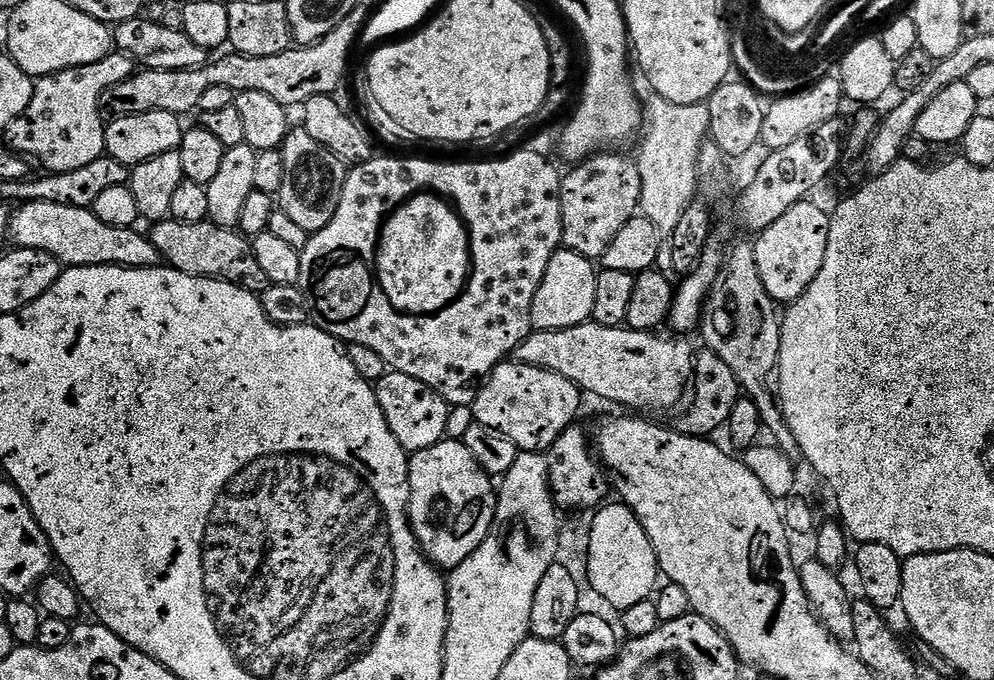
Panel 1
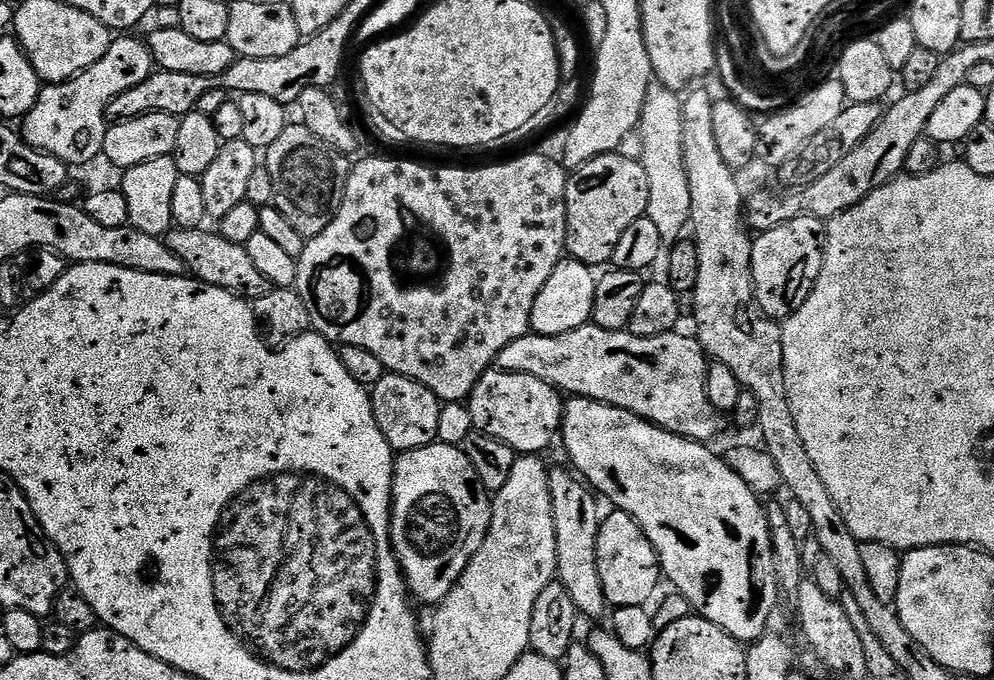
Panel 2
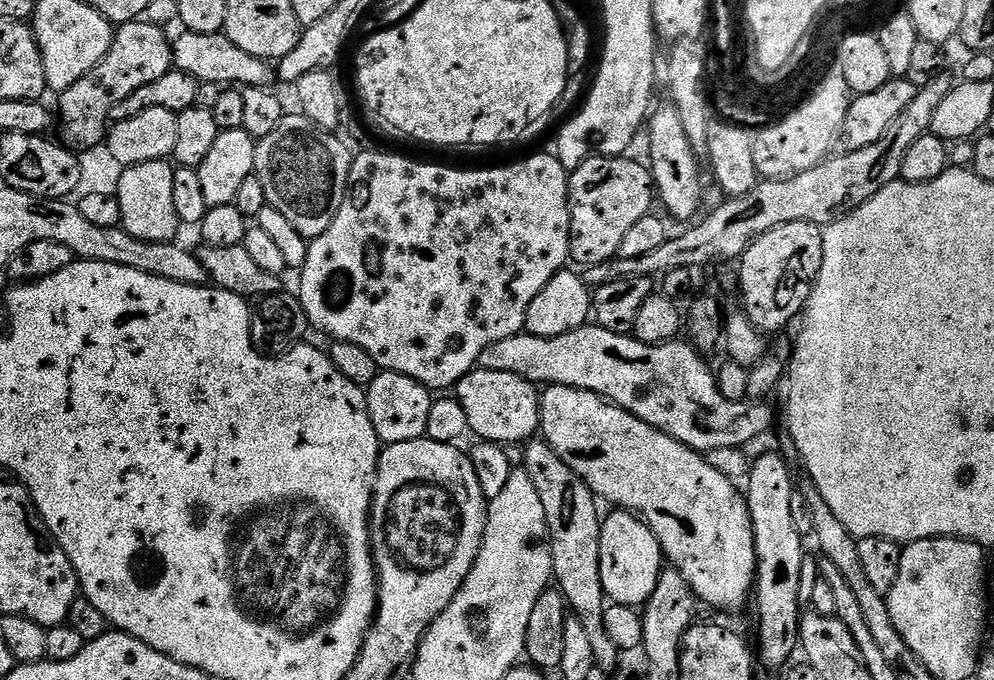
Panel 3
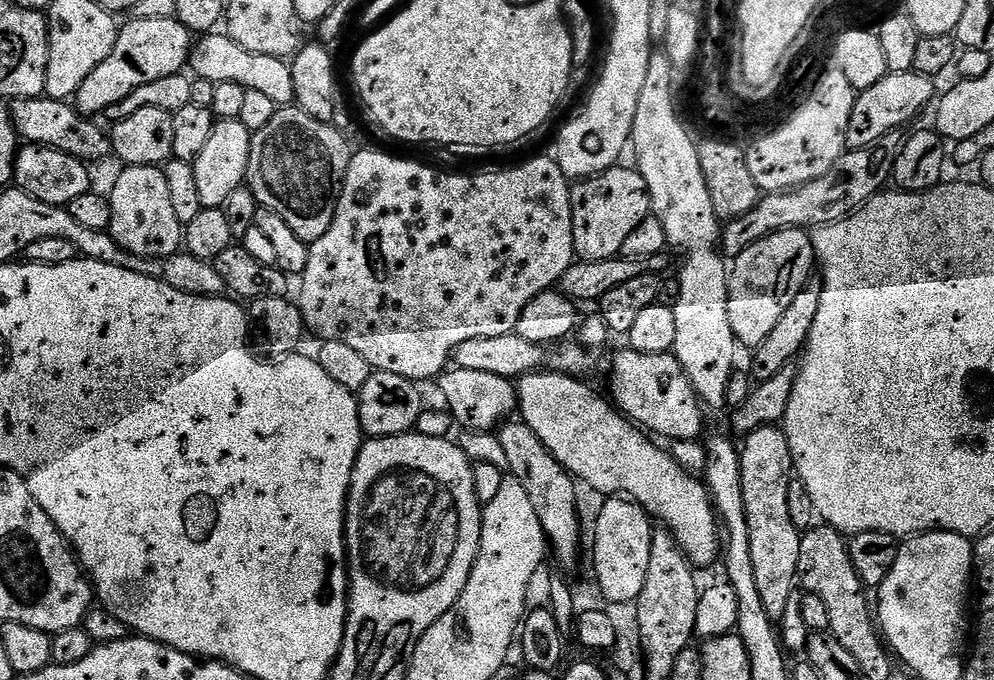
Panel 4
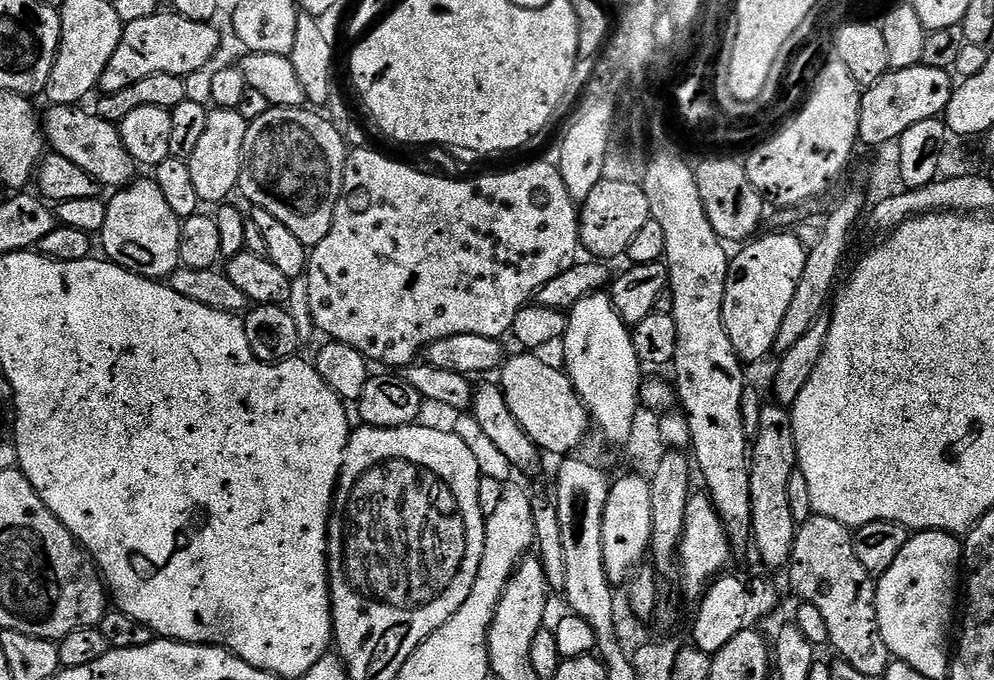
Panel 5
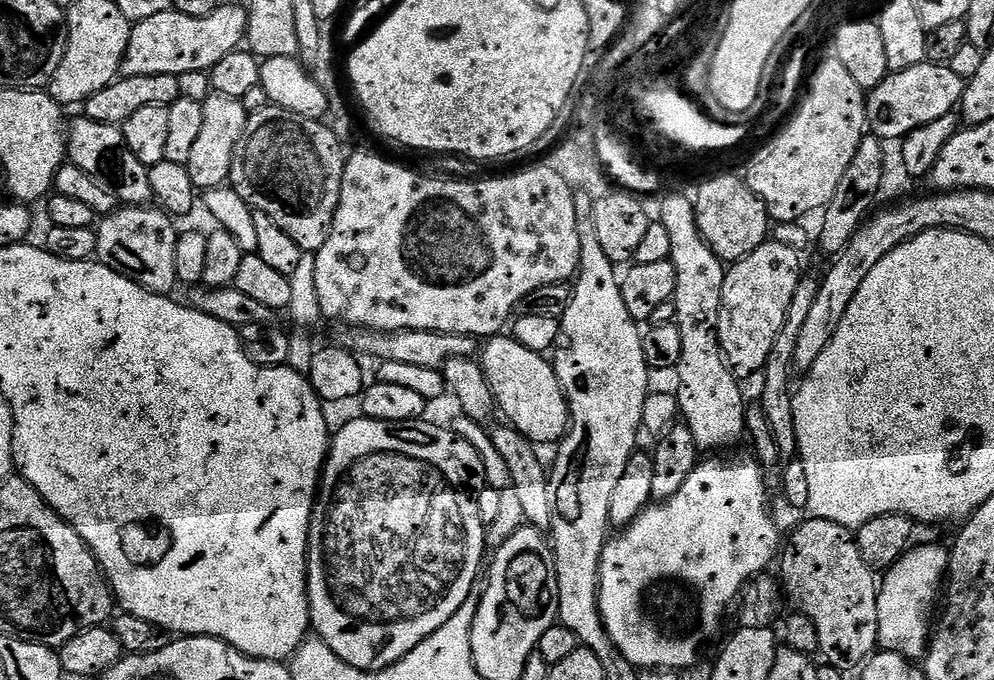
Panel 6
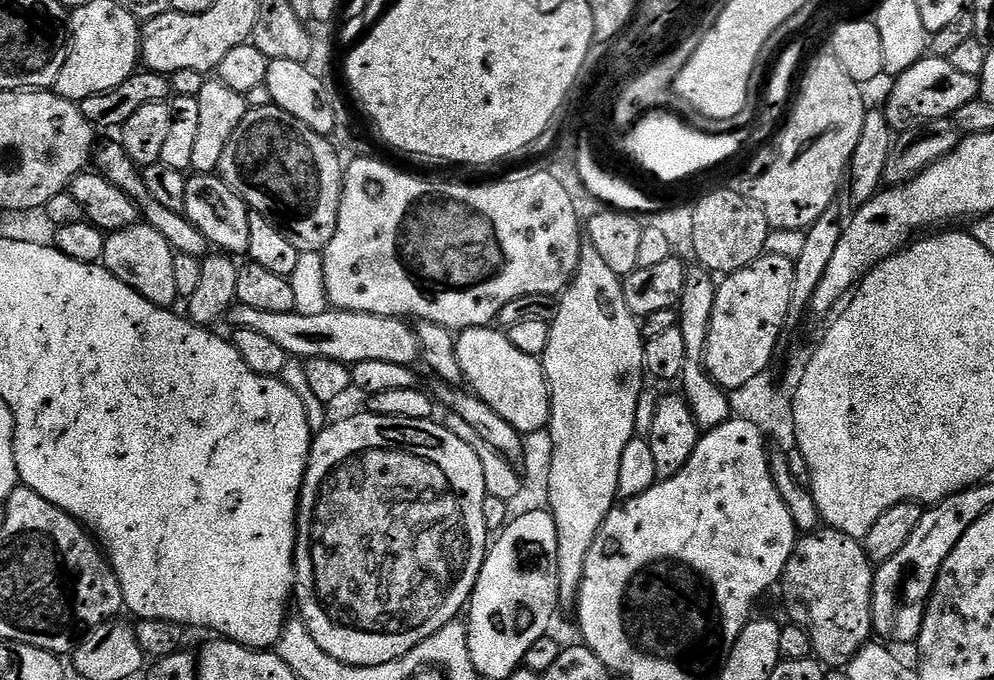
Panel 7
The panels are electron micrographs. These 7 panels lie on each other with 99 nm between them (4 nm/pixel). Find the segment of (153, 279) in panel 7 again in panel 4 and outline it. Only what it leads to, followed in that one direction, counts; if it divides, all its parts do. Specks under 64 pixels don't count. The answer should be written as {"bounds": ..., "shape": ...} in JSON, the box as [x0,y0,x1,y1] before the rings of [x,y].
{"bounds":[107,166,182,258],"shape":[[[124,166],[119,169],[112,192],[107,193],[110,202],[110,226],[108,231],[122,250],[135,256],[166,258],[182,248],[182,225],[174,214],[166,174],[160,166]]]}

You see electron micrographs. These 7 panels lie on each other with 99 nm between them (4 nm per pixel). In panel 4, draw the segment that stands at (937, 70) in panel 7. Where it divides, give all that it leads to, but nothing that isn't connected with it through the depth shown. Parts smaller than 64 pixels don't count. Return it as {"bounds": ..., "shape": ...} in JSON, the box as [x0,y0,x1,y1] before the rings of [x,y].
{"bounds":[846,71,937,148],"shape":[[[914,71],[889,72],[882,78],[882,82],[874,82],[870,90],[859,93],[854,102],[854,110],[850,110],[850,126],[846,126],[848,148],[865,148],[878,142],[878,138],[903,129],[903,124],[910,123],[928,103],[933,103],[937,92],[932,84],[935,84],[933,77],[919,76]]]}

